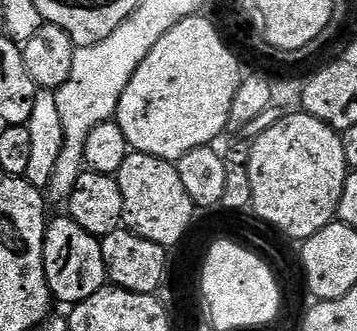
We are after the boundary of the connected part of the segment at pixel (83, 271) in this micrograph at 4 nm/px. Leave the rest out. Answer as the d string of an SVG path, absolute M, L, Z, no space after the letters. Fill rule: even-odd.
M69 216L51 217L44 236L44 272L50 293L57 301L59 298L62 302L77 304L88 300L88 296L100 292L108 282L101 241L84 232Z

